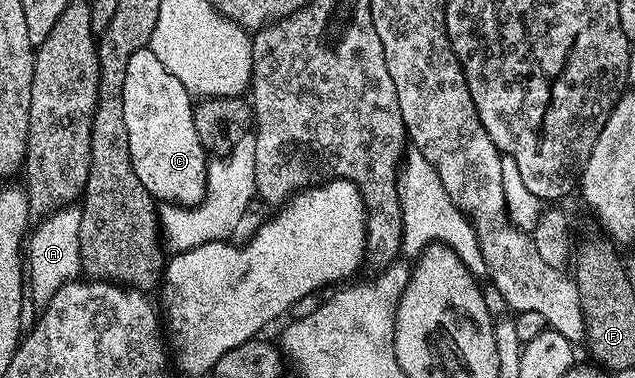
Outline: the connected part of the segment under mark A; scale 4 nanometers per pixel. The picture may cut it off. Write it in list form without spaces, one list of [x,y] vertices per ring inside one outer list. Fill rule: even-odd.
[[[73,204],[62,206],[60,210],[44,215],[38,222],[41,223],[32,227],[27,238],[27,290],[38,302],[38,307],[43,308],[65,282],[74,281],[82,273],[79,244],[81,211]]]

